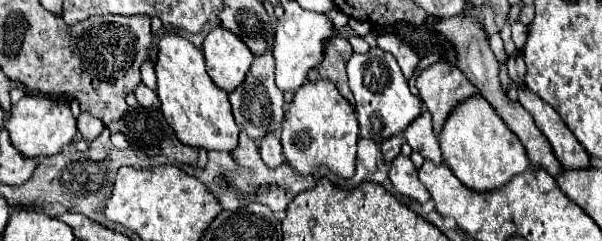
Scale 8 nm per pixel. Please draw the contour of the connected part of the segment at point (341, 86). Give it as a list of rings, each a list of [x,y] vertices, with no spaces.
[[[341,35],[333,37],[327,43],[323,63],[309,71],[309,81],[315,83],[319,79],[329,79],[339,89],[339,93],[355,107],[355,99],[351,97],[351,89],[347,85],[347,71],[345,71],[345,65],[351,59],[351,55],[353,55],[353,49],[351,49],[349,41]]]

